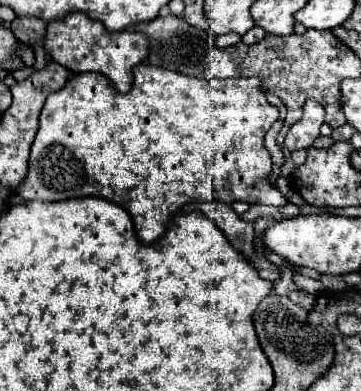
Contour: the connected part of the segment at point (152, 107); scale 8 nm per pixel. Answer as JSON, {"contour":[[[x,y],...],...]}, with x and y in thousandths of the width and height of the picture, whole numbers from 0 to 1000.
{"contour":[[[388,161],[377,166],[371,182],[371,217],[355,238],[327,238],[288,192],[277,187],[222,187],[194,197],[194,207],[155,238],[133,243],[116,294],[111,294],[111,330],[100,340],[100,355],[89,366],[89,391],[83,391],[83,417],[78,417],[78,453],[66,458],[61,478],[50,478],[55,504],[66,504],[72,514],[183,514],[183,509],[211,509],[211,504],[283,504],[294,514],[310,514],[332,529],[343,529],[360,555],[366,570],[377,581],[377,601],[393,621],[421,621],[438,606],[454,601],[460,575],[471,565],[471,555],[515,519],[526,514],[620,514],[632,524],[643,524],[648,514],[681,514],[693,524],[776,524],[781,519],[781,499],[759,483],[759,473],[748,468],[748,448],[753,448],[753,412],[742,386],[731,381],[731,345],[737,335],[770,309],[770,279],[737,253],[737,243],[720,233],[720,202],[709,197],[687,197],[687,202],[554,202],[554,197],[521,197],[521,192],[499,192],[488,182],[465,182],[454,171],[432,171],[416,161]]]}

